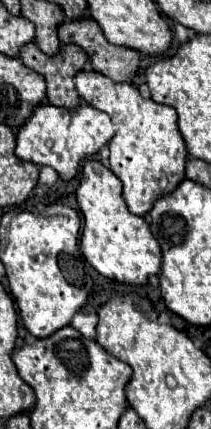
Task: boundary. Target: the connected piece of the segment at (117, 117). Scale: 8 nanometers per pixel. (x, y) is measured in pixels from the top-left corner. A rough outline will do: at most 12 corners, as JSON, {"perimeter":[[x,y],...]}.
{"perimeter":[[74,75],[110,115],[110,169],[134,215],[184,179],[176,111],[130,83]]}

